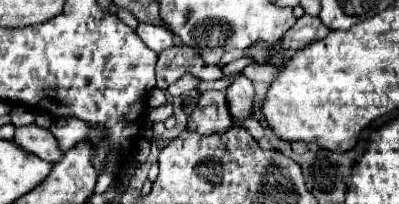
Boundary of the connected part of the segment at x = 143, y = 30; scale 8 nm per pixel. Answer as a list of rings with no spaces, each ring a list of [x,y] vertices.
[[[139,25],[137,27],[137,35],[141,37],[141,41],[155,53],[161,53],[165,49],[171,49],[175,45],[175,37],[173,33],[169,33],[163,27],[155,27],[155,25]]]

